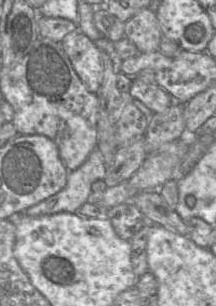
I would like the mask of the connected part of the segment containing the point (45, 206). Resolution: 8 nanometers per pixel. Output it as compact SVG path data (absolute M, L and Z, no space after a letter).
M96 147L80 167L69 171L67 183L62 190L28 208L24 213L32 217L60 212L76 213L87 202L93 183L104 180L106 172L103 155Z

